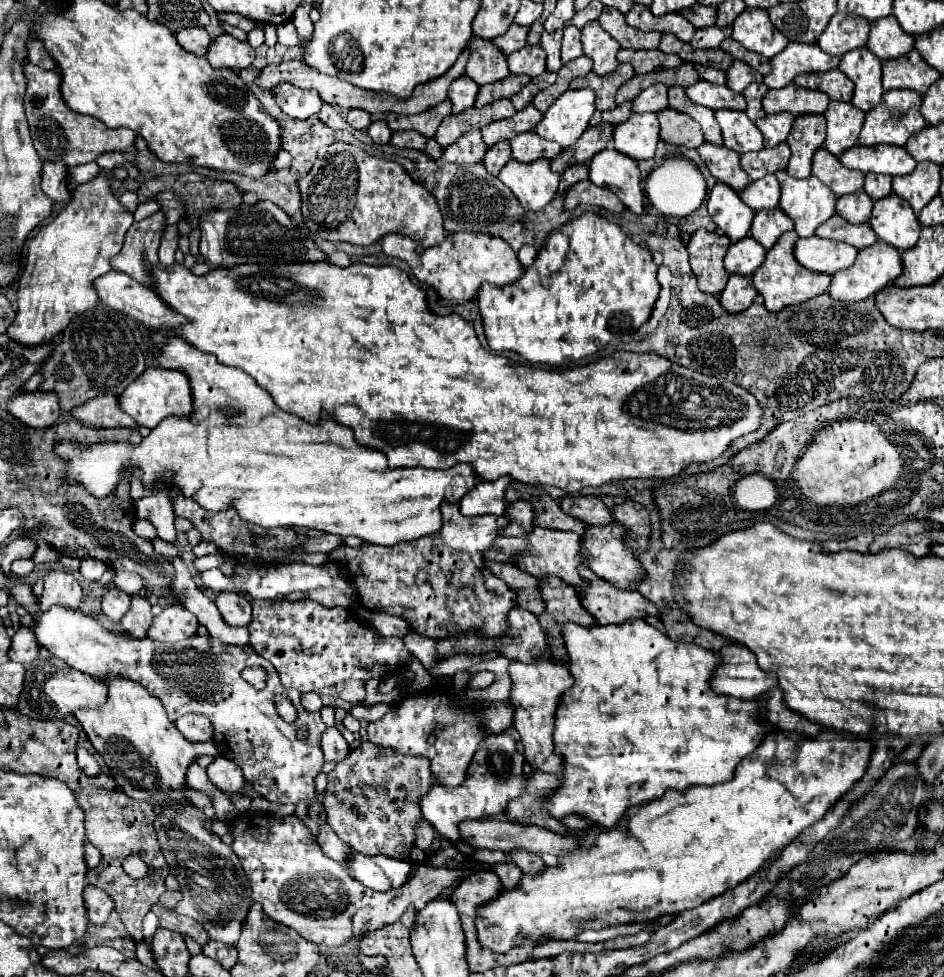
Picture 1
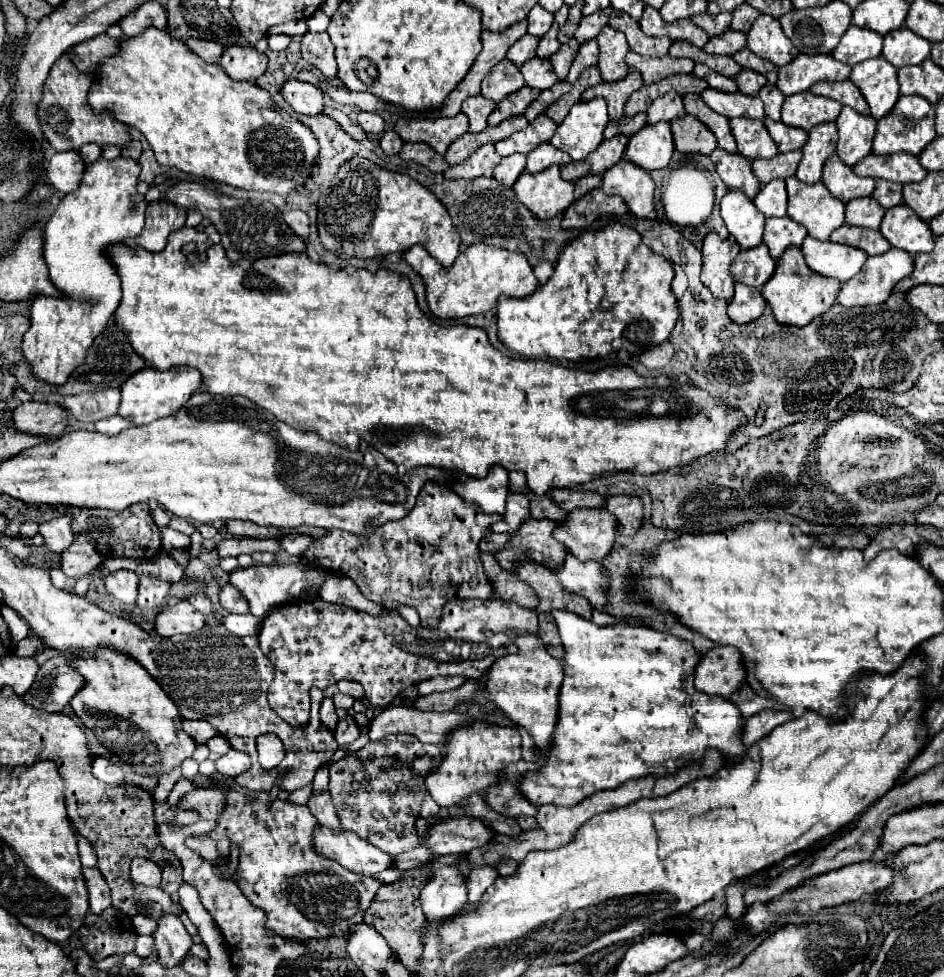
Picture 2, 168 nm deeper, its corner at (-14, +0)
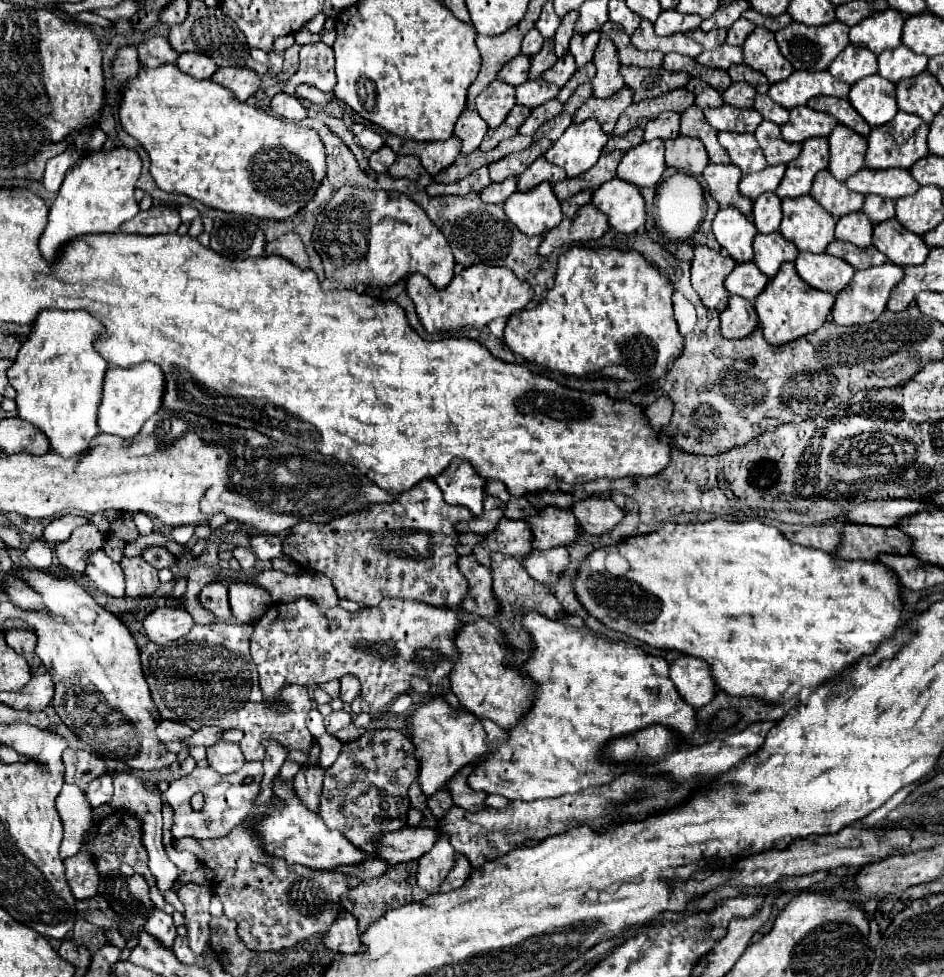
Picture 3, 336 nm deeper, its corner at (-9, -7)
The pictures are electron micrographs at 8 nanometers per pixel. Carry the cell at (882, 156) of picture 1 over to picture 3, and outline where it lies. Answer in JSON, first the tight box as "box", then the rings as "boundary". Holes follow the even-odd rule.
{"box":[846,167,918,199],"boundary":[[[866,167],[848,177],[846,187],[862,195],[874,193],[888,199],[900,199],[918,191],[918,183],[914,183],[910,171],[870,171]]]}

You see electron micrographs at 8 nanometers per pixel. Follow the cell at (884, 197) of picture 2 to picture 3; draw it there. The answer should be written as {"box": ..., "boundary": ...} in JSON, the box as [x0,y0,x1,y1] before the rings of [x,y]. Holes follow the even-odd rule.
{"box":[862,195,894,223],"boundary":[[[868,195],[862,211],[868,215],[872,223],[882,223],[882,221],[894,219],[894,201],[882,199],[880,195]]]}

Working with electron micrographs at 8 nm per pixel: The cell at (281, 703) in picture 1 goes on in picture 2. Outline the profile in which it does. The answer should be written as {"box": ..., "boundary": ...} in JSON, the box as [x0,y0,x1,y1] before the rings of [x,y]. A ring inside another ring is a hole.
{"box":[259,598,539,728],"boundary":[[[321,598],[315,600],[295,600],[295,604],[285,604],[283,608],[275,608],[263,622],[259,630],[259,644],[263,654],[273,660],[277,672],[271,688],[267,690],[267,700],[275,712],[287,720],[295,728],[305,728],[310,719],[311,688],[329,688],[339,684],[341,680],[355,680],[365,688],[365,696],[371,706],[385,708],[397,696],[397,692],[405,690],[411,684],[419,684],[433,676],[465,676],[465,678],[481,678],[481,674],[491,668],[491,664],[505,656],[515,654],[517,644],[509,638],[507,632],[535,634],[539,636],[537,612],[531,608],[523,608],[515,602],[503,602],[501,598],[491,600],[453,600],[443,608],[443,620],[439,628],[411,628],[407,620],[399,616],[397,610],[387,610],[381,616],[369,616],[365,612],[357,612],[343,604],[331,604]]]}

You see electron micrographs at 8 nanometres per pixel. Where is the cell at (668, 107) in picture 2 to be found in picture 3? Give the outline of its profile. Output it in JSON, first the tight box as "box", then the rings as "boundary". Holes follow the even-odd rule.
{"box":[644,113,680,141],"boundary":[[[662,113],[658,119],[650,121],[644,127],[644,141],[652,139],[676,139],[680,135],[680,113]]]}

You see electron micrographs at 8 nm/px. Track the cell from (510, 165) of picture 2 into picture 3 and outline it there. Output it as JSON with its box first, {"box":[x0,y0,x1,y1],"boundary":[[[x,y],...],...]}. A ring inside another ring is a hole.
{"box":[480,179,516,205],"boundary":[[[506,179],[502,183],[492,183],[490,187],[486,187],[486,191],[480,193],[480,199],[482,203],[502,205],[514,191],[516,191],[516,179]]]}

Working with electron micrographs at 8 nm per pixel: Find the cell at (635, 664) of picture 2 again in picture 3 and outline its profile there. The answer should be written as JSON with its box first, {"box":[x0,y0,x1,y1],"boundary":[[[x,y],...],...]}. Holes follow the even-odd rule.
{"box":[468,611,694,801],"boundary":[[[534,611],[522,617],[522,627],[530,635],[534,649],[530,657],[520,665],[520,673],[536,683],[536,695],[528,713],[524,713],[522,719],[508,731],[508,741],[498,747],[490,747],[486,755],[474,765],[474,771],[468,777],[468,785],[474,791],[498,793],[508,797],[510,801],[534,801],[560,797],[566,793],[578,793],[590,785],[606,785],[610,783],[610,779],[626,771],[624,765],[606,765],[598,761],[610,737],[618,737],[660,723],[670,727],[672,731],[682,733],[682,737],[694,733],[694,709],[682,701],[678,691],[674,691],[670,679],[666,679],[668,663],[664,659],[646,655],[640,647],[632,643],[612,643],[610,639],[590,633],[566,631],[574,627],[546,619],[544,615],[538,615]]]}

